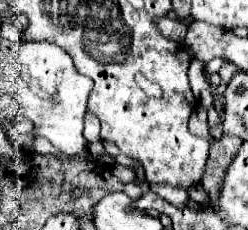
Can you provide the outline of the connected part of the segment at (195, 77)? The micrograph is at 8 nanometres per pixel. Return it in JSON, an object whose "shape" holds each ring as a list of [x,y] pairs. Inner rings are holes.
{"shape":[[[193,58],[190,62],[188,77],[191,90],[198,100],[200,106],[203,106],[208,111],[208,124],[210,127],[219,126],[221,118],[215,112],[214,98],[209,91],[209,83],[207,82],[203,72],[205,62]]]}

